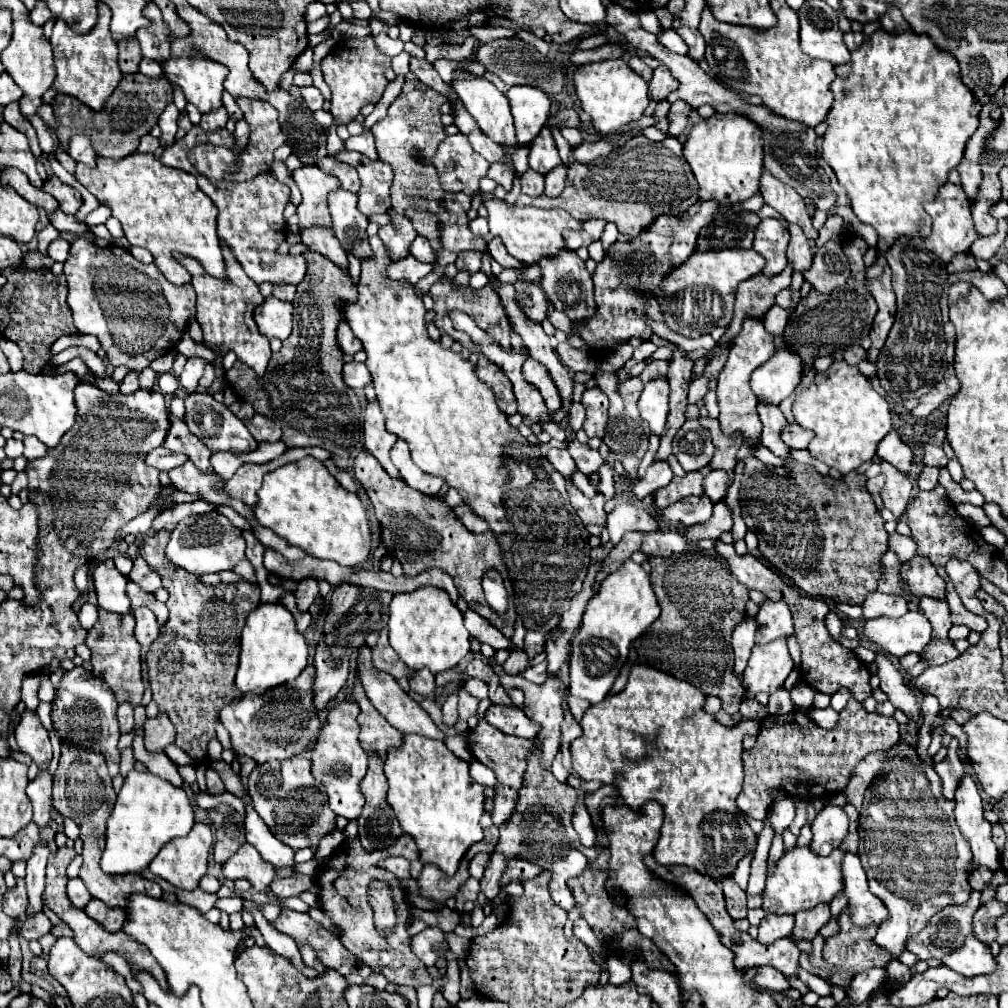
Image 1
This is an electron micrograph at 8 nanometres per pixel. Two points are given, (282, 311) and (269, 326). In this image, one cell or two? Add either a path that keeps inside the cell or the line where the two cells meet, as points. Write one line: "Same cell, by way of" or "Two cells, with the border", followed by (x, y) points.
Same cell, by way of (279, 322)

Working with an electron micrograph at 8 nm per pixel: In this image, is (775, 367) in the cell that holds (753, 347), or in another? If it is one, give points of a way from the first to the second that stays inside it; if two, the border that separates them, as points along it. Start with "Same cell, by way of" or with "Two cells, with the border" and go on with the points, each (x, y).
Two cells, with the border (758, 402), (750, 386), (751, 375), (754, 370), (758, 369), (758, 366), (765, 364), (774, 356), (779, 345)

